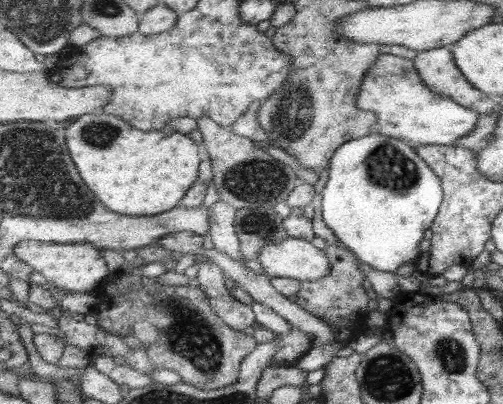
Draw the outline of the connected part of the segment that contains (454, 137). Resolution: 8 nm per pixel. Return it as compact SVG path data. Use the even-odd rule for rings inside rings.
M388 52L382 53L376 64L369 68L357 104L360 109L378 115L381 135L402 139L414 149L422 145L455 145L470 134L480 120L480 113L466 109L450 96L438 95L424 84L414 59Z

